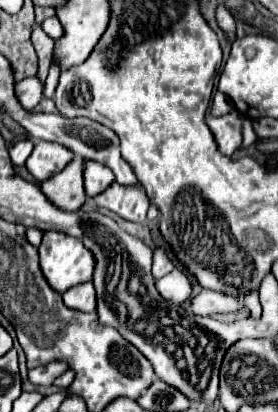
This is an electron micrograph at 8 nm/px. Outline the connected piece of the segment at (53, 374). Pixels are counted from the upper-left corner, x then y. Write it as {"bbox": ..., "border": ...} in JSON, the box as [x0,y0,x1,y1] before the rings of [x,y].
{"bbox":[29,360,69,386],"border":[[[53,360],[45,366],[37,366],[33,370],[29,370],[29,380],[37,386],[47,386],[53,384],[57,376],[61,376],[65,370],[69,370],[69,364],[61,364],[61,360]]]}

